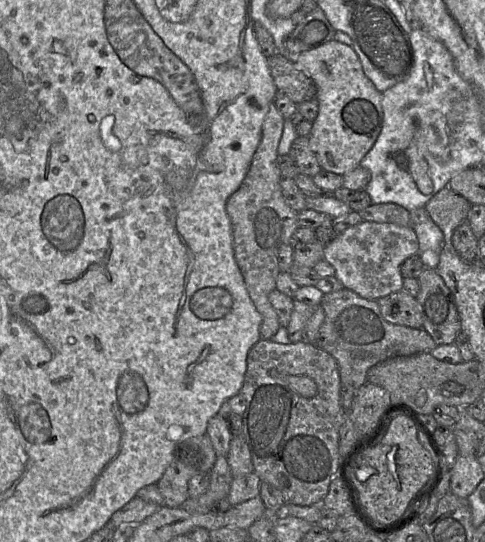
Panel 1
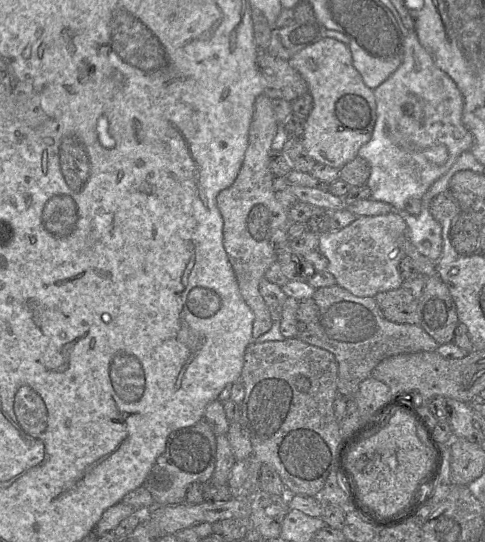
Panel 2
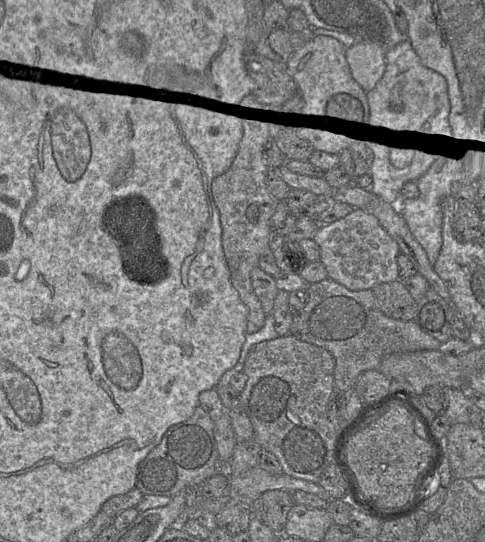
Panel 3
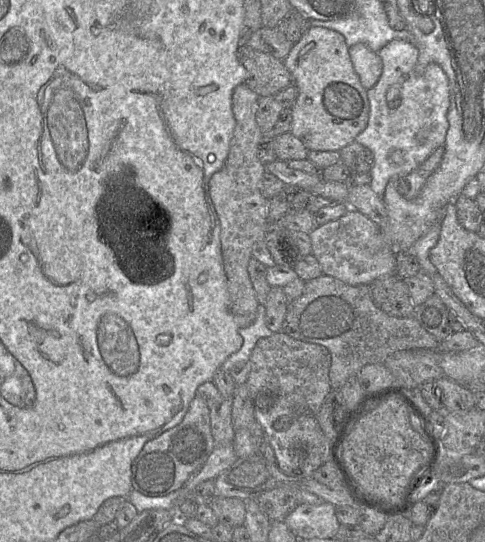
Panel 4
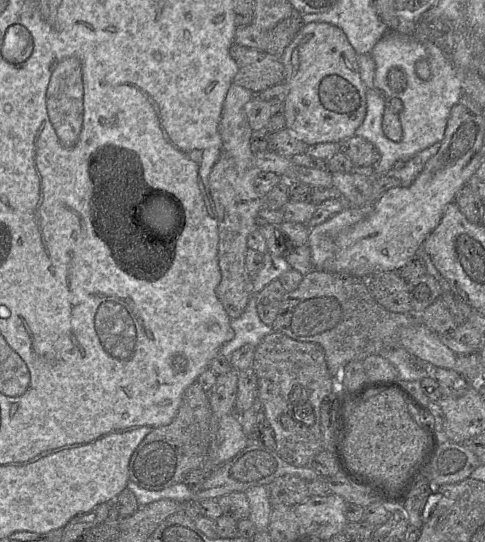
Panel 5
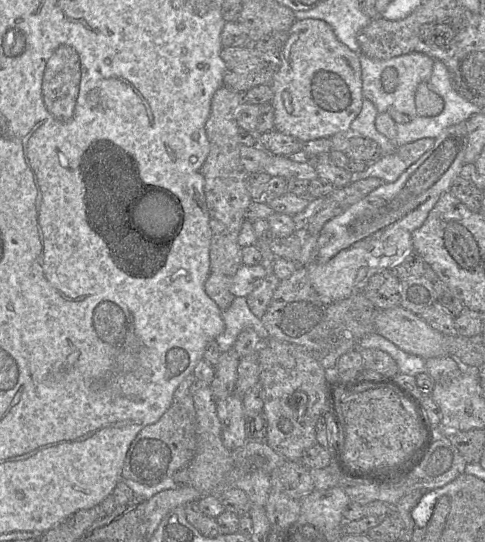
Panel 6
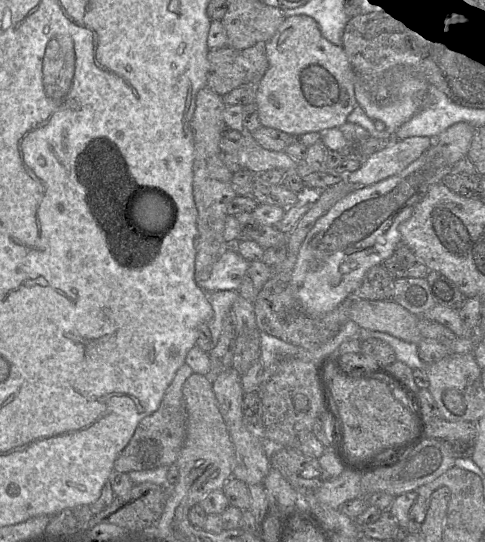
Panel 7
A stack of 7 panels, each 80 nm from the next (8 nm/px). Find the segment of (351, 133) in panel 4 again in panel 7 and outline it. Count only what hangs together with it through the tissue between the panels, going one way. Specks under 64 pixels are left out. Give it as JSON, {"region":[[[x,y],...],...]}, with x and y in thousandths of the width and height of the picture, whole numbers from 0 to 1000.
{"region":[[[633,28],[590,31],[563,65],[563,68],[548,77],[546,92],[553,109],[553,125],[536,146],[534,153],[528,157],[528,183],[524,188],[530,197],[534,223],[540,232],[571,238],[581,244],[590,244],[602,251],[616,251],[621,247],[637,244],[662,245],[674,238],[697,236],[705,229],[715,225],[720,210],[734,199],[734,196],[738,196],[730,168],[734,135],[728,129],[728,124],[707,89],[670,72],[662,65],[658,50],[645,33]]]}

